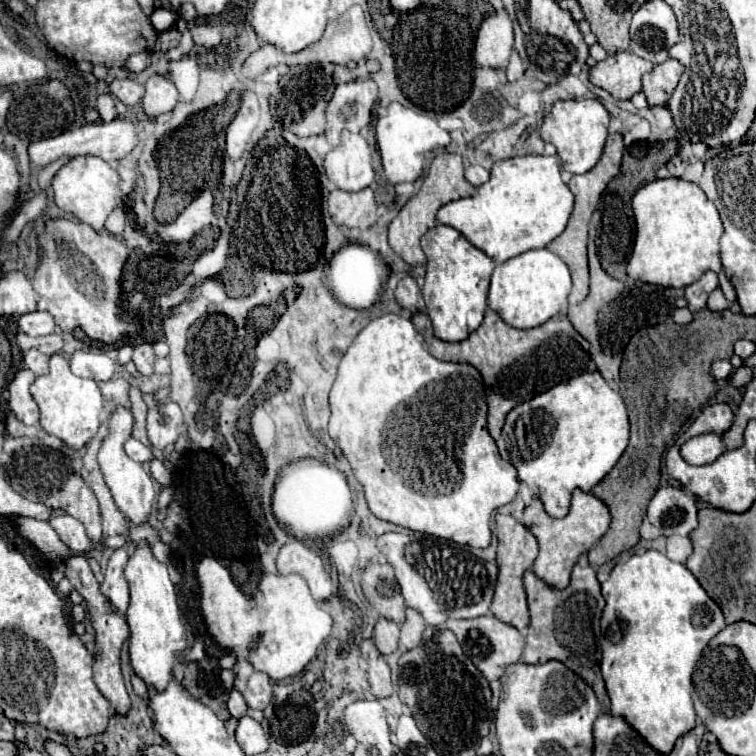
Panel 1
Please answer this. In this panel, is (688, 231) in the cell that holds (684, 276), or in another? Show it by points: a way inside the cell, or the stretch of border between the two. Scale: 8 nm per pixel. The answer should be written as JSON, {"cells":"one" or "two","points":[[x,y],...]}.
{"cells":"one","points":[[681,236]]}

